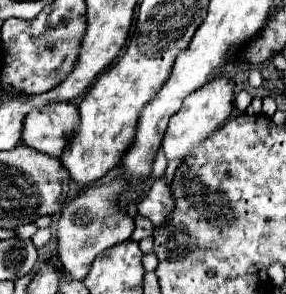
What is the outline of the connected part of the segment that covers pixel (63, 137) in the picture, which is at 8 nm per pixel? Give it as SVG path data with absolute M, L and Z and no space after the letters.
M73 102L35 108L25 120L23 142L49 156L61 156L79 126L79 112Z

